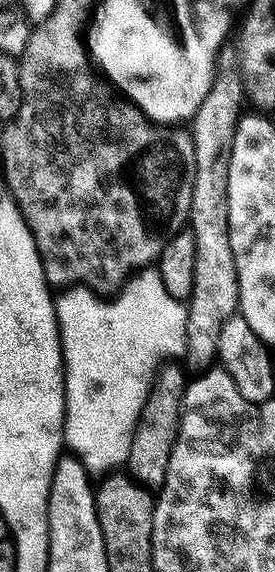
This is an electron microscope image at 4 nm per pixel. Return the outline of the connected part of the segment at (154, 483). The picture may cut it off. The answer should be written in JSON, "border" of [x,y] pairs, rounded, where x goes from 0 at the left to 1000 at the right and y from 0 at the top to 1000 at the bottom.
{"border":[[[607,642],[567,654],[549,671],[549,685],[535,689],[535,706],[505,726],[484,757],[484,771],[469,778],[469,799],[455,811],[458,829],[538,855],[575,855],[600,841],[600,827],[615,820],[615,799],[651,760],[651,727],[665,703],[665,685],[680,680],[684,657],[665,657],[669,643]]]}

